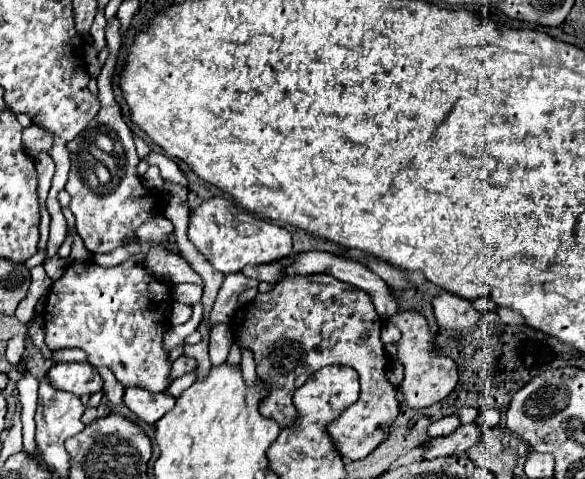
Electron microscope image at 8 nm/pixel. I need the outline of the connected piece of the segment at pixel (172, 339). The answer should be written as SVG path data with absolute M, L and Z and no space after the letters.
M195 303L193 305L193 315L187 323L179 325L179 327L171 327L167 333L165 333L165 349L173 349L175 345L179 345L187 335L191 335L199 323L201 323L201 315L203 315L203 303Z

